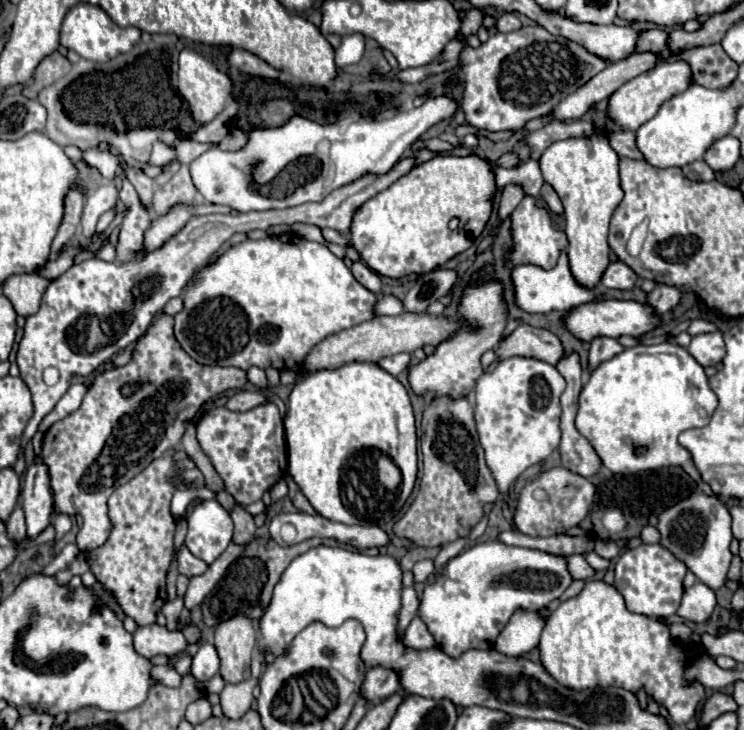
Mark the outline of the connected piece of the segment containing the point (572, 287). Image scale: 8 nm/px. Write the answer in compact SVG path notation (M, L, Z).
M562 252L562 256L558 258L558 264L552 270L542 270L538 266L526 264L526 266L518 266L512 270L512 284L514 284L514 296L516 296L516 306L524 312L530 314L538 314L538 312L552 312L552 310L560 310L560 312L568 312L580 304L592 302L598 294L598 290L586 290L582 288L568 266L568 256L566 252Z

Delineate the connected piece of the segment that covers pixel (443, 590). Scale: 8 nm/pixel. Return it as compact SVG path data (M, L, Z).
M498 540L476 544L456 558L450 558L448 564L440 570L438 578L424 588L422 602L418 608L418 616L428 626L430 634L434 636L438 648L446 652L452 658L458 658L466 650L472 648L492 648L496 642L496 636L502 632L502 628L508 624L512 614L516 610L540 610L548 606L548 602L562 596L562 592L572 584L572 576L568 574L566 562L560 556L540 552L540 550L528 550L528 548L516 548L506 546Z

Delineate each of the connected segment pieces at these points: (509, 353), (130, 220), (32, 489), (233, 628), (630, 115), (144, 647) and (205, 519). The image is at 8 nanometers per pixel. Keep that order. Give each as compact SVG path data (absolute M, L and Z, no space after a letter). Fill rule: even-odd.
M520 324L508 338L504 338L496 350L498 358L512 358L512 356L526 356L538 358L556 366L564 358L564 346L550 330L534 328Z
M124 178L120 188L120 200L128 206L128 214L124 216L120 238L118 238L118 262L130 262L136 258L136 254L142 250L142 238L144 232L150 226L150 210L144 208L138 200L136 190L132 184Z
M38 460L28 468L22 488L22 510L26 516L28 538L40 536L52 520L52 496L48 488L48 468L42 460Z
M242 612L214 626L216 650L220 656L220 676L226 682L242 682L250 678L250 656L256 646L254 620Z
M674 60L674 62L660 62L656 68L628 80L624 86L620 86L612 96L610 96L610 104L608 104L608 116L620 126L620 128L630 128L630 130L638 130L644 122L648 122L658 110L660 106L670 100L672 96L684 92L688 86L692 84L692 70L690 64L684 60Z
M150 624L150 626L140 626L132 634L134 648L140 656L144 658L154 658L154 656L174 656L180 654L186 648L186 640L182 632L170 632L160 624Z
M216 500L200 502L190 512L186 548L206 564L212 564L230 544L232 530L230 514Z

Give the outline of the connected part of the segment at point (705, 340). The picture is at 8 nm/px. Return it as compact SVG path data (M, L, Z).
M710 332L710 334L700 334L694 336L688 352L698 360L698 364L702 364L704 368L708 366L716 366L718 362L722 362L726 350L724 350L724 340L720 332Z

